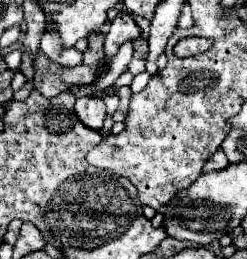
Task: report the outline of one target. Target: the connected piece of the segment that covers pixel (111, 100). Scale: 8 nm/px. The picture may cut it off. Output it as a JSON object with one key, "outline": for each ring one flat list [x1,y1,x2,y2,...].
{"outline":[[97,91,92,96,102,99,107,107,107,114,113,116,119,105,119,97,117,95,104,95,102,91]]}

